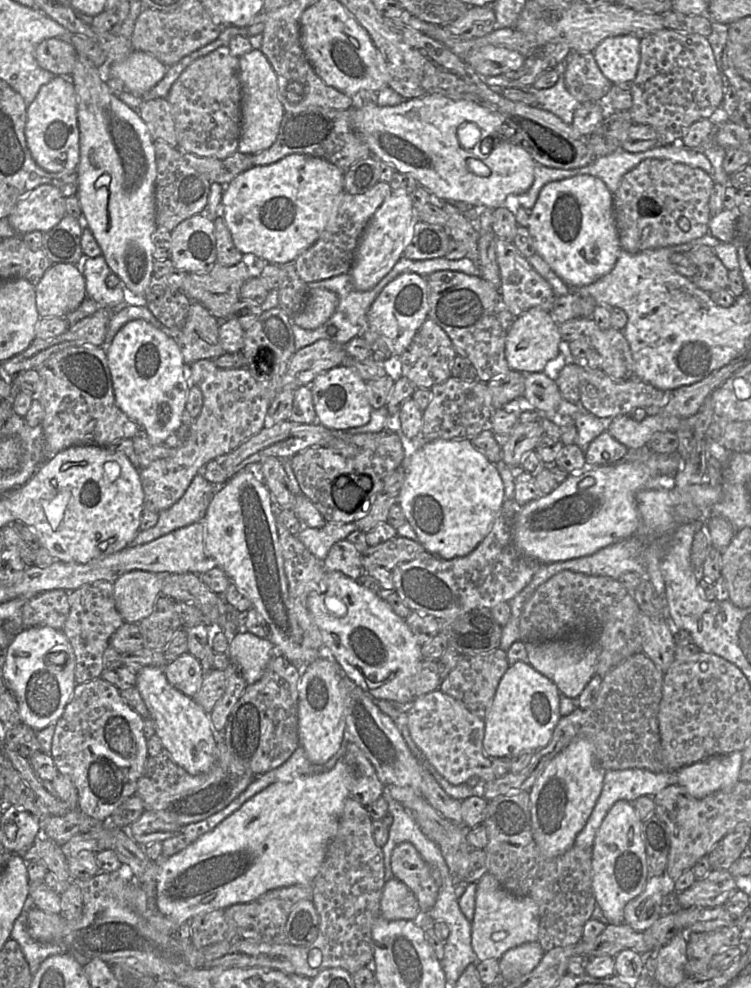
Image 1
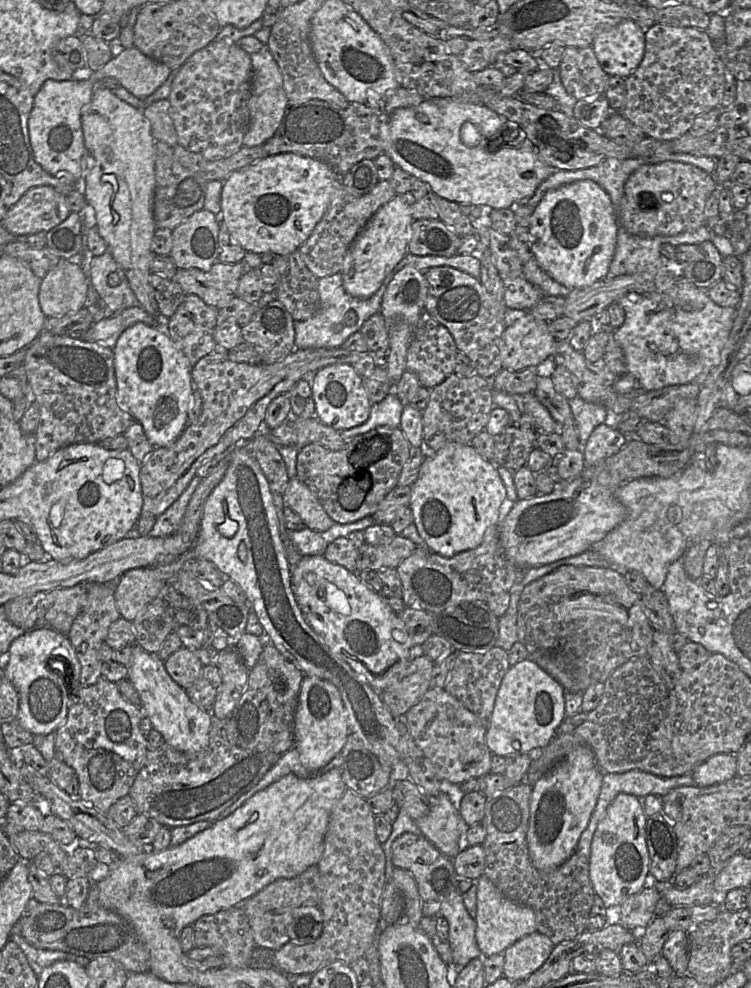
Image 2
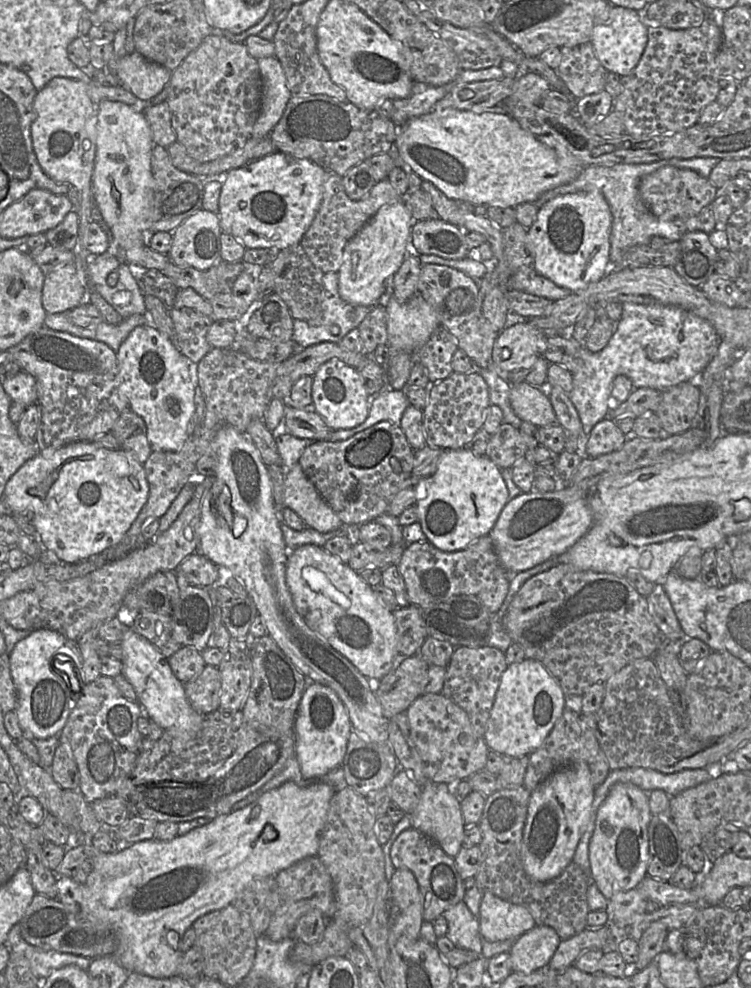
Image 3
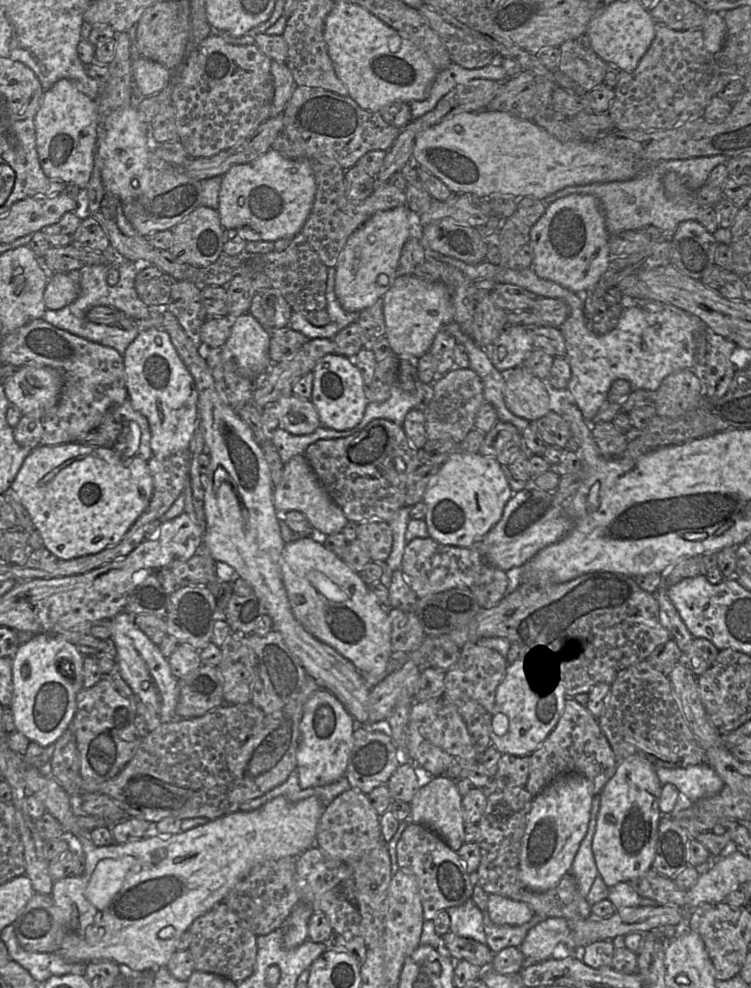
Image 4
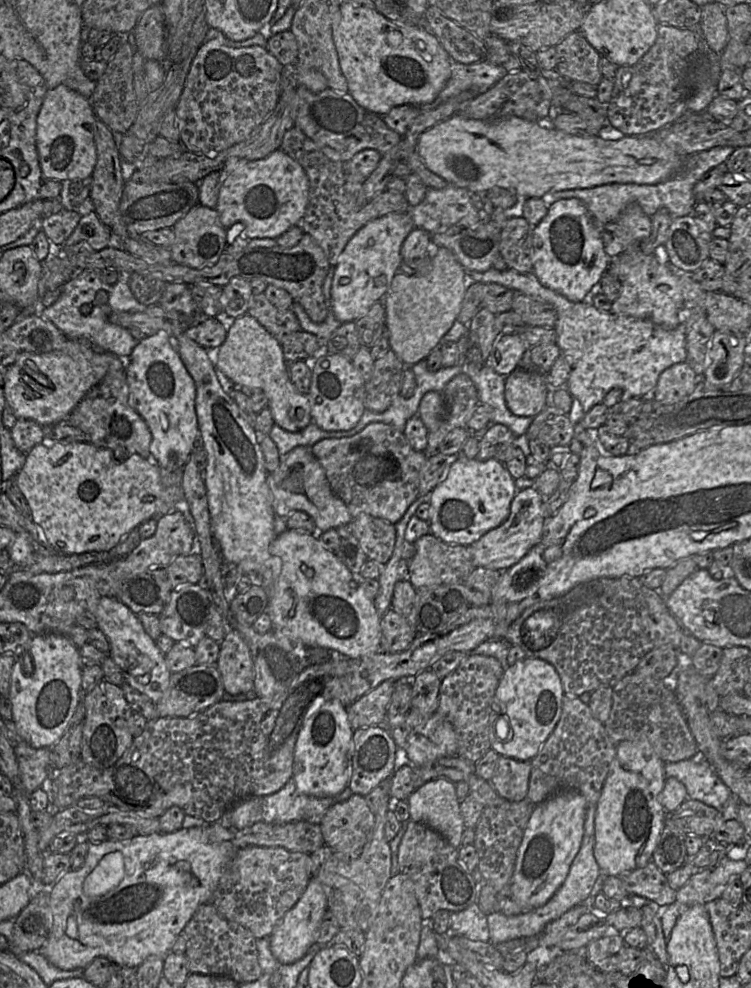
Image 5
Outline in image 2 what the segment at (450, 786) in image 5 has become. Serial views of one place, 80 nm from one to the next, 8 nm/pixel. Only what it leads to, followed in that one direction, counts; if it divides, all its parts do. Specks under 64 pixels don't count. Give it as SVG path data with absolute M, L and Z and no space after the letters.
M445 792L440 793L438 796L429 798L431 808L427 815L416 820L416 825L420 833L430 841L443 855L453 859L459 851L459 830L458 824L460 814L457 809L455 801L458 803L459 798L450 798Z

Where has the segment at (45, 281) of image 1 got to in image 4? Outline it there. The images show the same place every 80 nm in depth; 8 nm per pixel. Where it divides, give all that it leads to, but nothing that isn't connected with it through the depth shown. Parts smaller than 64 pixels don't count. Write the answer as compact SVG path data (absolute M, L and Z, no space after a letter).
M55 272L48 279L44 304L49 310L59 310L71 304L79 294L79 287L70 273Z

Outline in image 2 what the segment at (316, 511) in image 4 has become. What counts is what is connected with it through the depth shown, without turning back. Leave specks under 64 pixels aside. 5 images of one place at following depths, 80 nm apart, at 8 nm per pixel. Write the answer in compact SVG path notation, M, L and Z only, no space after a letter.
M298 478L289 479L283 500L309 529L323 532L335 523L313 492Z

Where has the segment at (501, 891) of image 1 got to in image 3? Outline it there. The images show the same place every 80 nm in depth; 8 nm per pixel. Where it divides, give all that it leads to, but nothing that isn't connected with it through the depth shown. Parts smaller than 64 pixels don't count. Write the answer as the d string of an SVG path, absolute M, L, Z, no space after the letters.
M489 891L482 893L478 919L480 935L489 942L516 940L536 925L527 908Z

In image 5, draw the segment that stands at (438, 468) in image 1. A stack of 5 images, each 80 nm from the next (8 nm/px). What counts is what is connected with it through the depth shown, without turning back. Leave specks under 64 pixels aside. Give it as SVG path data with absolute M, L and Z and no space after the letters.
M456 457L445 480L431 491L430 533L446 543L469 546L508 518L517 491L504 463Z

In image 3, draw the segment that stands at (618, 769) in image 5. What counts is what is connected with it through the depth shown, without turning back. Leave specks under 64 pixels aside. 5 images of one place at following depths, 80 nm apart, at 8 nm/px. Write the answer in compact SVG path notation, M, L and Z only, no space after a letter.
M630 783L615 784L599 807L589 843L590 880L607 900L618 892L636 888L647 875L651 818L648 793Z

